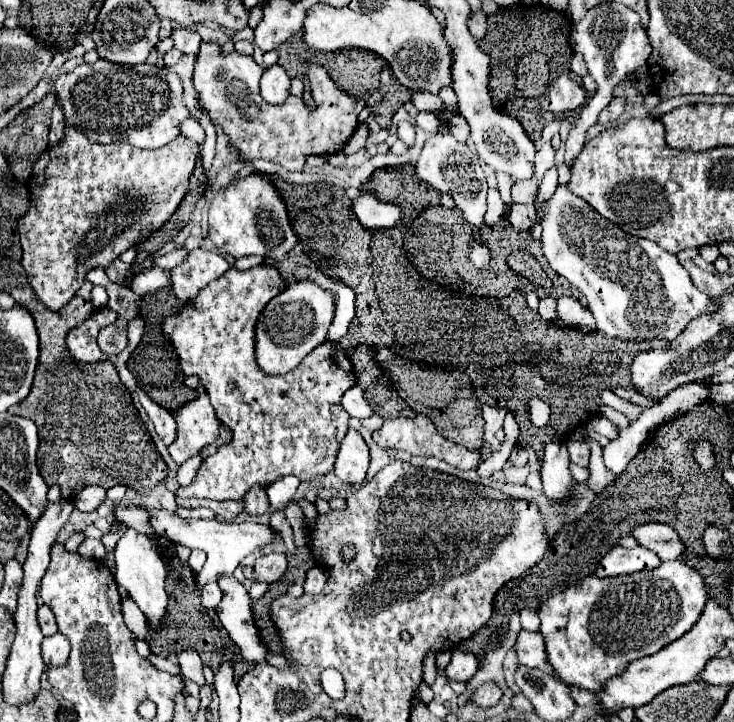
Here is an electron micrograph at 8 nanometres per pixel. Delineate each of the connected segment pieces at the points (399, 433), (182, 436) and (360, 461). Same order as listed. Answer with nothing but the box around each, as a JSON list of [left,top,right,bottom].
[[372,414,482,470],[168,394,220,466],[334,428,370,486]]

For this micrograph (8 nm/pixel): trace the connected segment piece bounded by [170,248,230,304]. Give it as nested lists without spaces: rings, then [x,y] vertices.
[[[196,248],[188,252],[186,260],[170,270],[172,290],[180,302],[190,302],[196,298],[196,294],[210,284],[212,280],[220,278],[228,270],[228,262],[214,252]]]

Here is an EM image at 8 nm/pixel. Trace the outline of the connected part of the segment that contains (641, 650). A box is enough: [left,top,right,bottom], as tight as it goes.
[538,560,708,694]

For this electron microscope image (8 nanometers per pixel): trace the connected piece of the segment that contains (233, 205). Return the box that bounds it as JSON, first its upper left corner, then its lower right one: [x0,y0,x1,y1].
[208,174,298,262]

